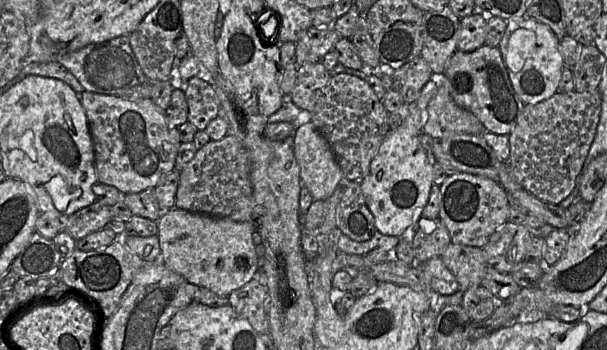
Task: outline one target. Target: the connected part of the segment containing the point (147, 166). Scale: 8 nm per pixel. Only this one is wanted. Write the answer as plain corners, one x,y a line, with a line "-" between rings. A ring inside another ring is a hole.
83,91
79,94
93,141
99,183
114,186
123,195
154,188
175,169
180,144
177,127
167,122
165,111
151,98
136,101
122,96

